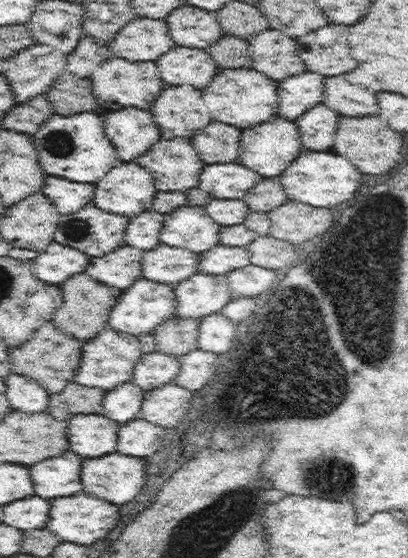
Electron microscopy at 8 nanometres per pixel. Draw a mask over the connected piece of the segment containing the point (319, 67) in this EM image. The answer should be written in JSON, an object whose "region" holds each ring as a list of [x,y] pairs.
{"region":[[[323,26],[295,39],[298,56],[306,63],[308,71],[321,76],[338,76],[358,68],[358,62],[350,56],[346,26]]]}

